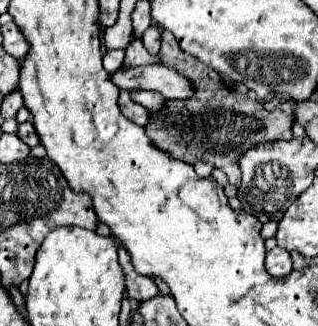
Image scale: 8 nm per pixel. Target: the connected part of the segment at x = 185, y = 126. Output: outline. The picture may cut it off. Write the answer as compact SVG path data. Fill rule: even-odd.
M162 31L166 39L162 39L160 57L162 63L178 69L184 73L196 87L194 97L186 101L168 101L168 105L152 113L150 123L146 125L146 135L152 139L152 143L168 153L174 159L180 159L184 163L194 165L198 159L210 161L216 169L224 171L228 175L228 183L240 187L240 173L238 173L238 157L246 153L246 149L254 147L262 141L290 141L292 139L292 123L294 123L294 107L296 101L288 99L280 103L274 111L266 111L264 105L256 99L250 99L242 93L232 93L220 79L220 75L194 59L192 55L186 55L174 35L170 31Z

